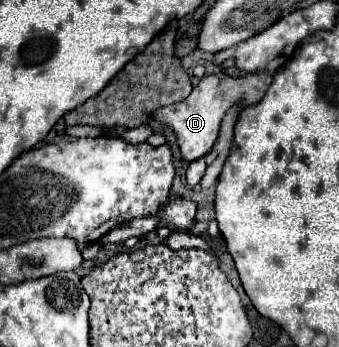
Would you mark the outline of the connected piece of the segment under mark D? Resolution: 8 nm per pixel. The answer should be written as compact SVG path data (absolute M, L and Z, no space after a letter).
M225 73L209 75L209 77L203 77L197 87L193 87L191 95L185 101L167 105L163 109L155 109L151 113L151 119L159 121L175 131L183 161L197 161L197 159L205 157L211 151L211 147L215 145L217 133L219 133L219 123L221 123L223 115L227 113L227 109L239 101L243 101L247 105L257 103L263 97L263 93L267 91L267 87L271 85L271 81L273 81L273 77L269 73L253 73L253 75L245 75L245 77L237 77L237 79L233 79Z

